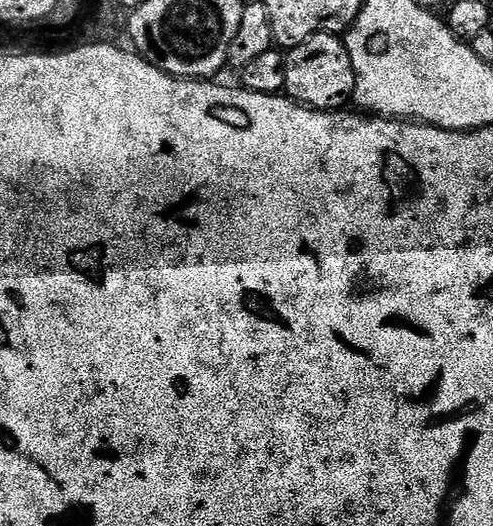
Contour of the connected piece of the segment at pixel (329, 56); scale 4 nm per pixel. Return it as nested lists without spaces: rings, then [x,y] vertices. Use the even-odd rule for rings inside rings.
[[[321,32],[300,46],[289,49],[285,57],[285,95],[295,104],[304,104],[307,108],[320,112],[333,112],[345,109],[351,103],[356,74],[352,70],[352,58],[346,49],[346,41],[341,35]]]

